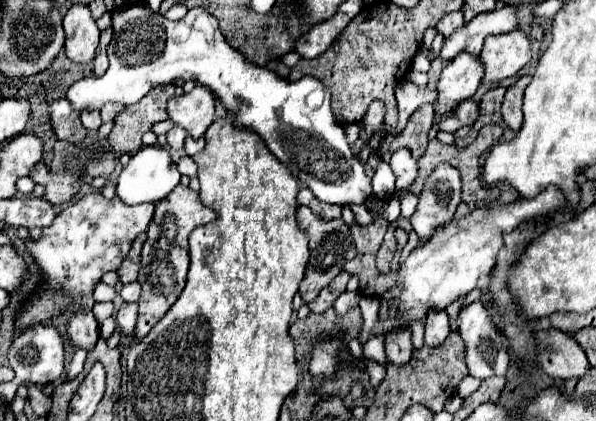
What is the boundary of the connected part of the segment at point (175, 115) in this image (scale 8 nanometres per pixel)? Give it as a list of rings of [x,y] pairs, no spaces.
[[[196,84],[192,92],[174,96],[168,102],[168,116],[174,124],[188,130],[194,140],[198,140],[214,122],[214,106],[214,94],[206,86]]]

